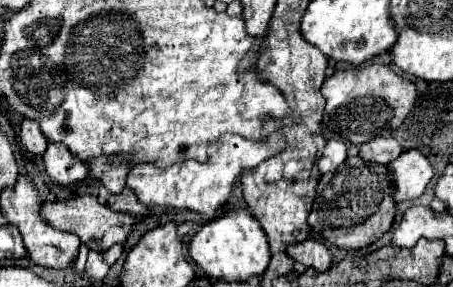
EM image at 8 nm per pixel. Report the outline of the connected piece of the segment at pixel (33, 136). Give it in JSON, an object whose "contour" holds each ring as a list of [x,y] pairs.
{"contour":[[[25,119],[21,125],[21,145],[31,153],[31,155],[43,155],[47,149],[47,139],[41,133],[37,123],[31,123],[31,119]]]}

